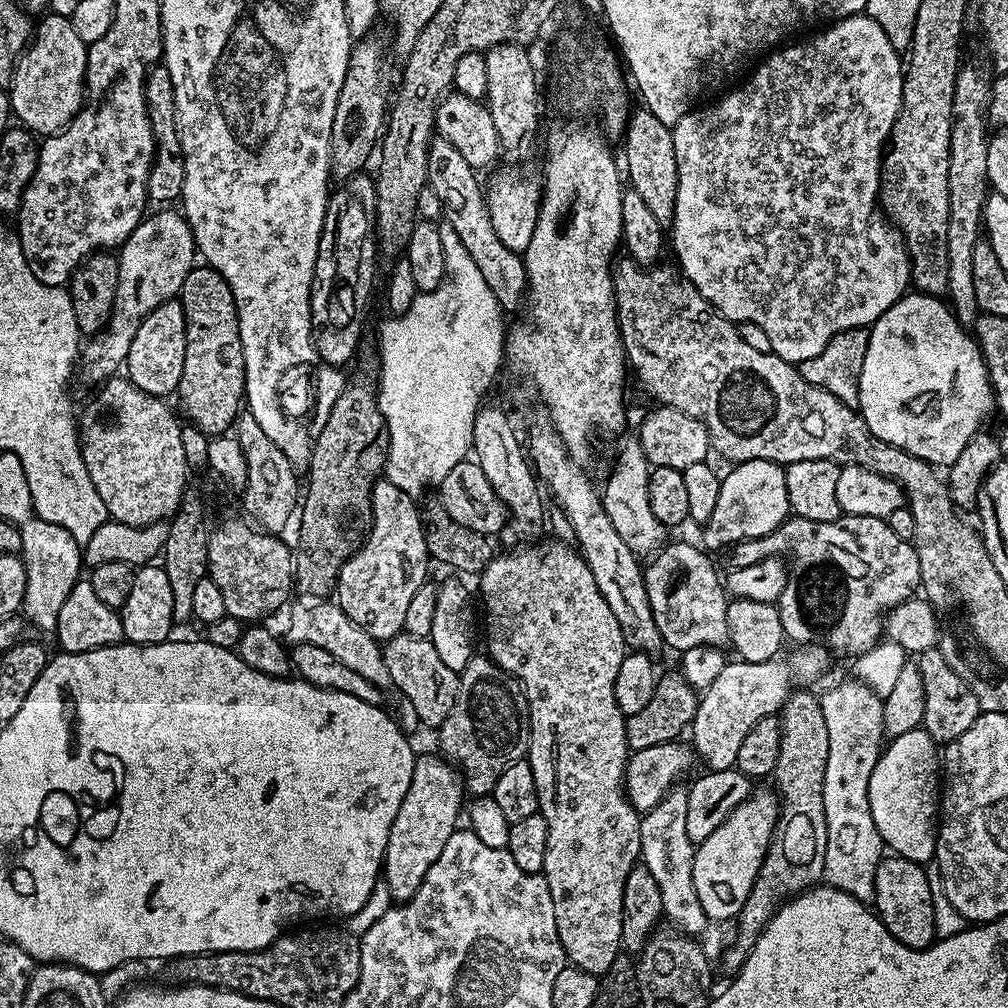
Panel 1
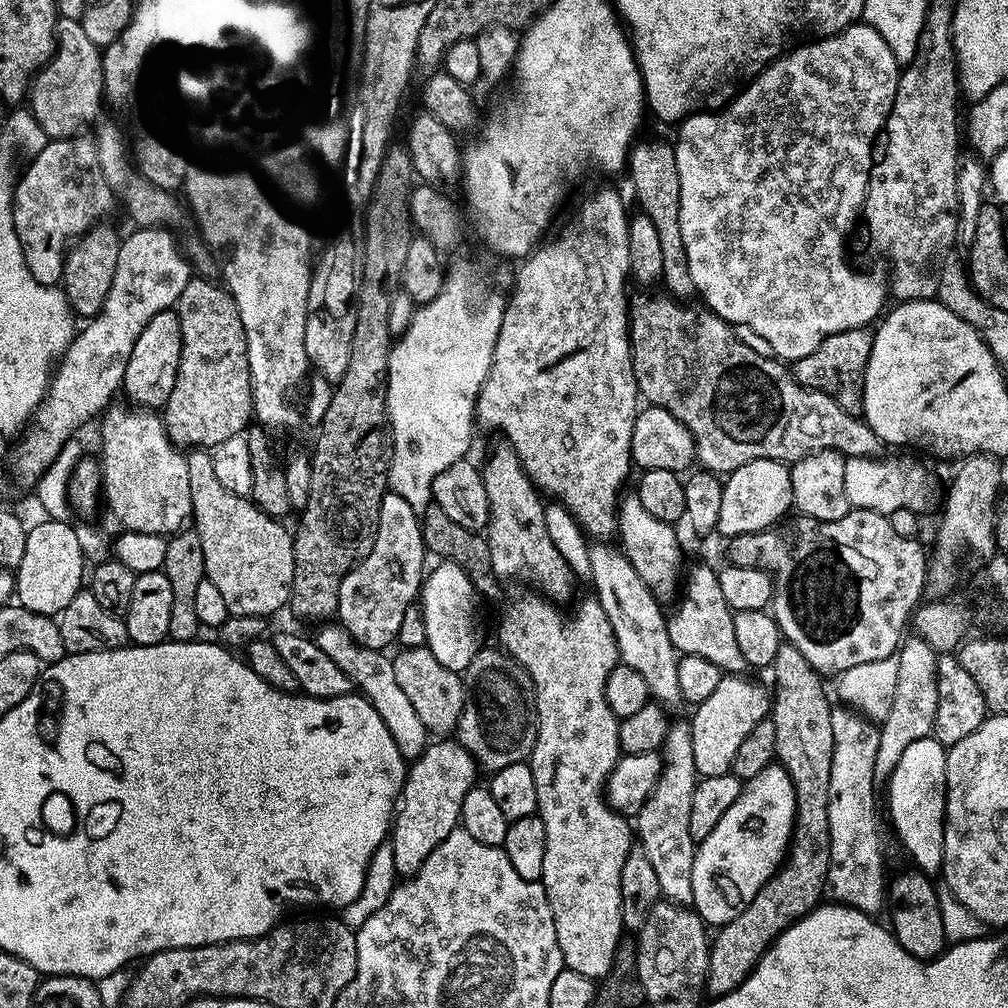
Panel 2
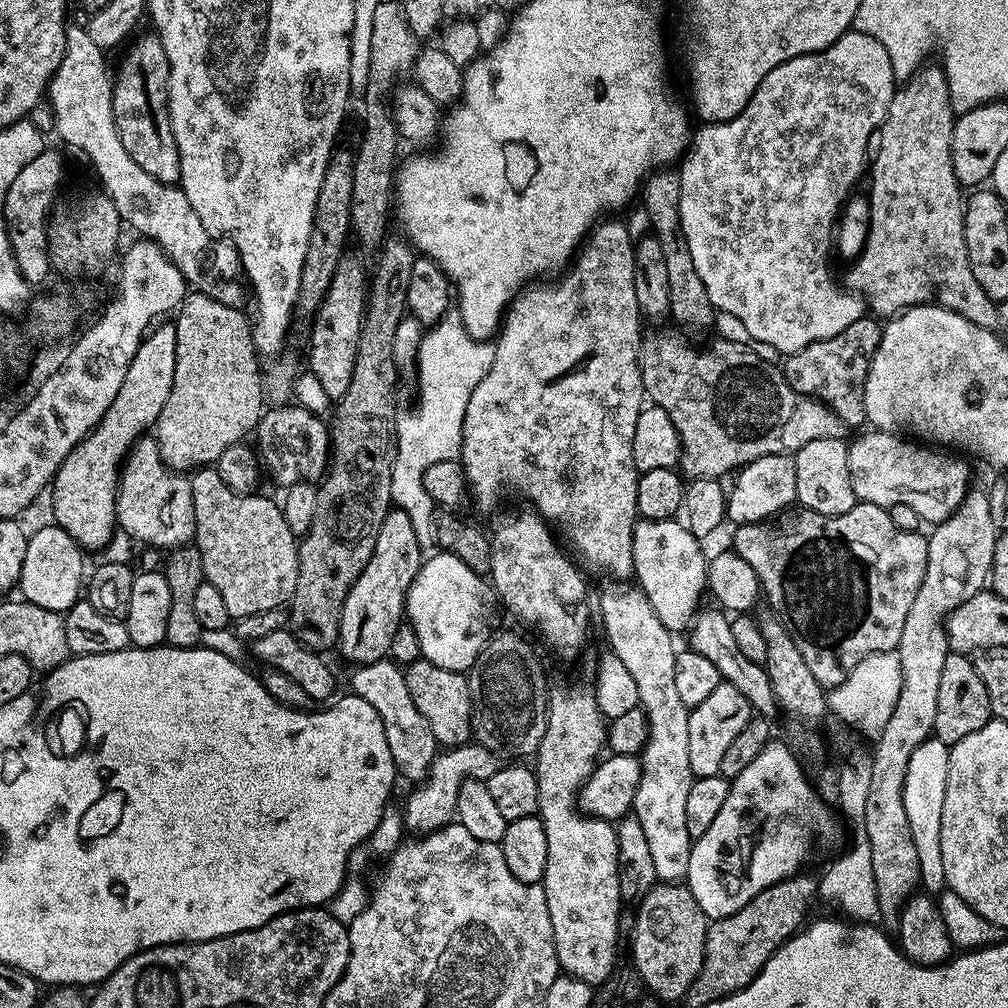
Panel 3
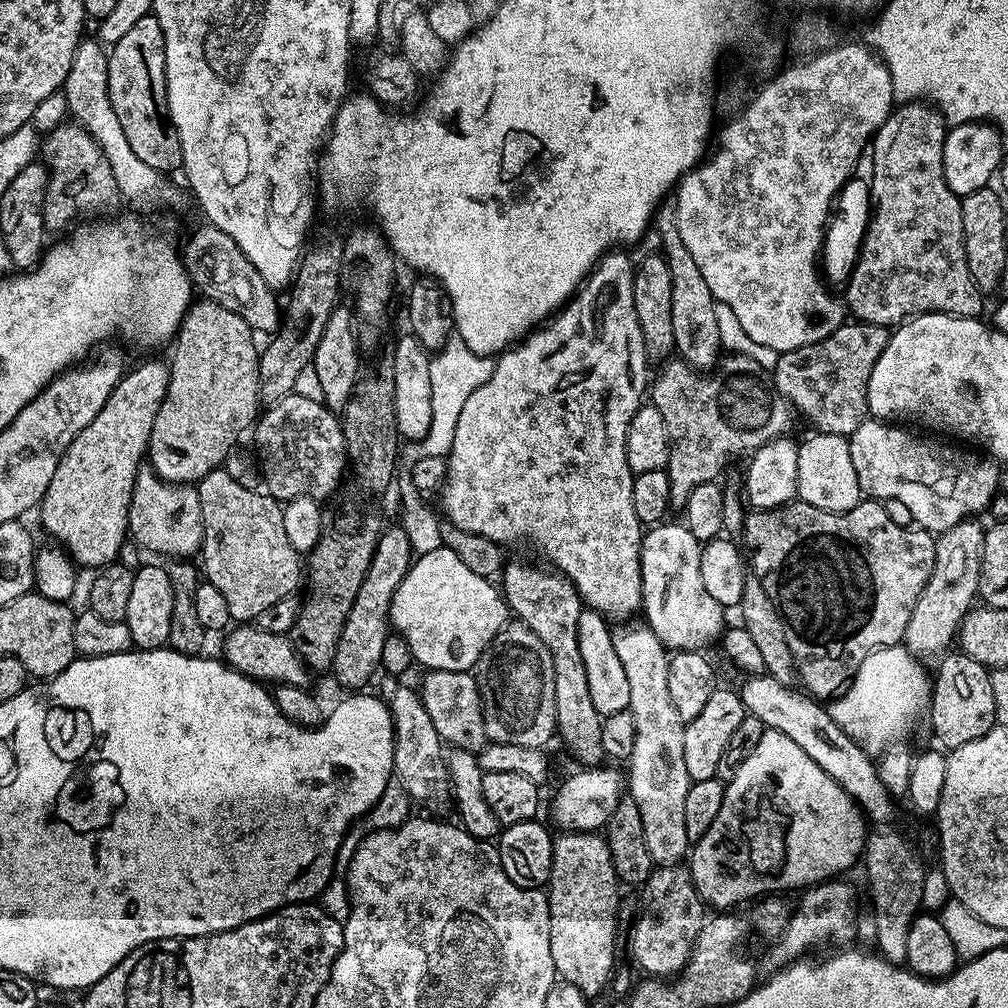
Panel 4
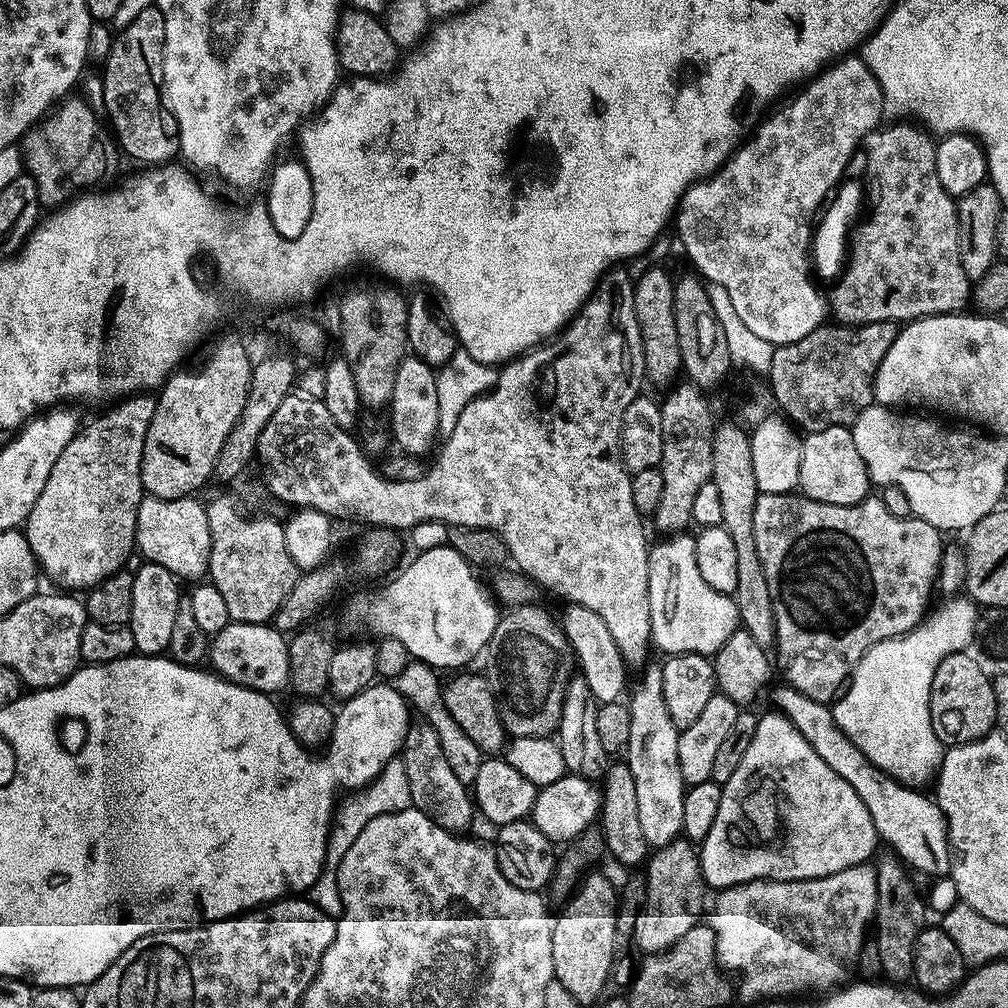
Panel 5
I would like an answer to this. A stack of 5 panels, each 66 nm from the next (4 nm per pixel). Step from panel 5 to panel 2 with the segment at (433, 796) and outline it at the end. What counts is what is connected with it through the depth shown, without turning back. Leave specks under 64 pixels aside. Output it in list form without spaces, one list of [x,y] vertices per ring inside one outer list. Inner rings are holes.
[[[328,622],[321,628],[324,629],[318,634],[315,633],[314,636],[316,645],[334,661],[334,666],[338,666],[345,672],[346,678],[350,678],[353,689],[370,701],[374,710],[378,710],[378,718],[382,718],[386,730],[390,730],[390,736],[394,738],[394,744],[398,746],[405,761],[416,760],[428,747],[430,733],[426,730],[426,726],[422,726],[422,718],[418,718],[418,713],[408,701],[402,686],[398,686],[392,656],[374,648],[362,646],[345,628],[340,627],[339,623]]]

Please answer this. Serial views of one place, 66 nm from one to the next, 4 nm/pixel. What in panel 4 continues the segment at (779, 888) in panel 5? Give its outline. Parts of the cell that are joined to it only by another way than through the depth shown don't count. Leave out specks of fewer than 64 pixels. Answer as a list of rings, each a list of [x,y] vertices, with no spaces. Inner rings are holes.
[[[829,878],[821,883],[805,887],[799,893],[800,905],[791,909],[788,925],[784,927],[782,941],[784,948],[776,952],[777,965],[784,966],[803,957],[808,947],[820,948],[823,944],[844,946],[856,935],[856,896],[842,878]],[[804,892],[804,893],[803,893]],[[847,940],[849,941],[847,942]],[[845,943],[845,944],[844,944]]]

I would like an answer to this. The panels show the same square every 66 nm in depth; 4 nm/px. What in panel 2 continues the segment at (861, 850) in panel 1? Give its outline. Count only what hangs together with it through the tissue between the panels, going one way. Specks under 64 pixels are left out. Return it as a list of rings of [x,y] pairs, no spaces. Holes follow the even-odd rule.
[[[846,706],[833,707],[830,722],[834,737],[827,810],[831,850],[824,893],[833,903],[849,905],[859,912],[876,916],[883,904],[885,907],[888,896],[882,844],[876,826],[876,785],[873,782],[880,729],[873,721]]]

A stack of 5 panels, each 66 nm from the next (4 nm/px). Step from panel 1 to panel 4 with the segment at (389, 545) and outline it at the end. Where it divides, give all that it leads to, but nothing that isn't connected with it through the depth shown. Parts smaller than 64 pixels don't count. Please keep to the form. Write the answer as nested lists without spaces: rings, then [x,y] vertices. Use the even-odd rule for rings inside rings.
[[[385,527],[380,533],[380,541],[376,547],[374,558],[368,567],[368,573],[364,576],[362,586],[358,590],[358,598],[354,598],[354,606],[348,612],[346,622],[342,626],[342,634],[338,638],[338,650],[334,650],[334,662],[330,669],[331,675],[336,675],[336,680],[344,690],[360,690],[364,683],[371,678],[380,668],[380,659],[382,658],[382,642],[390,635],[390,621],[388,611],[392,609],[392,599],[402,582],[406,578],[408,569],[412,566],[414,553],[410,546],[410,538],[406,535],[403,527],[396,528]]]

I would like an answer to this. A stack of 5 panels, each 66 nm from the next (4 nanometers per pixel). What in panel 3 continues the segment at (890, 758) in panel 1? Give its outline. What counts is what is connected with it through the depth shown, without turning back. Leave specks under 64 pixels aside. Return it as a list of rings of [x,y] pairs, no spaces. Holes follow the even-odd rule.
[[[935,736],[918,746],[910,756],[903,784],[903,806],[910,824],[911,837],[917,849],[920,883],[925,893],[936,896],[945,889],[945,871],[941,850],[941,818],[946,796],[946,775],[949,770],[949,745]]]

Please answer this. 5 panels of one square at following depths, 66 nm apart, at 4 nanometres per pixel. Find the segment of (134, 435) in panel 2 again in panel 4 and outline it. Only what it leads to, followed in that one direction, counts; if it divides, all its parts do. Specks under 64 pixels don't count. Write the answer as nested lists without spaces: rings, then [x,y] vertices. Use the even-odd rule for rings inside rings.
[[[141,470],[136,475],[136,485],[134,486],[134,494],[130,502],[130,510],[128,511],[128,535],[145,553],[157,552],[160,556],[172,556],[168,558],[192,558],[200,551],[200,543],[204,541],[204,527],[202,526],[202,502],[198,502],[198,490],[190,484],[168,484],[165,480],[160,479],[155,472],[151,470]]]

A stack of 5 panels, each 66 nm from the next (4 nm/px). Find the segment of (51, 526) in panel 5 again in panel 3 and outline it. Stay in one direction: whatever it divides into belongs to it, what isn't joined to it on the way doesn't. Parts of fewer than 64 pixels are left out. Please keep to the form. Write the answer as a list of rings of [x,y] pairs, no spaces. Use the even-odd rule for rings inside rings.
[[[172,322],[159,324],[140,341],[138,354],[134,354],[134,362],[130,362],[122,390],[118,390],[118,398],[114,398],[110,410],[106,410],[99,424],[66,454],[51,482],[55,527],[66,530],[81,549],[100,550],[113,539],[112,531],[115,533],[118,528],[116,487],[120,485],[120,469],[133,444],[147,433],[144,432],[147,428],[149,431],[155,425],[162,406],[166,406],[166,398],[170,398],[170,386],[174,386],[176,326]]]

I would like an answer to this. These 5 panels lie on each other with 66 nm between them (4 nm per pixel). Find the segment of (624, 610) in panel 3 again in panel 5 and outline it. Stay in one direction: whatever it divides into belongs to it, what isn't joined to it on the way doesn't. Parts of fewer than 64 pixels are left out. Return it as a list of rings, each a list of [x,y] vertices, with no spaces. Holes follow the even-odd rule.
[[[645,667],[640,689],[630,699],[630,742],[626,749],[626,763],[634,774],[638,789],[638,818],[642,834],[653,849],[660,849],[683,833],[682,802],[686,785],[682,770],[678,770],[679,731],[674,726],[662,698],[662,674],[659,667]]]

